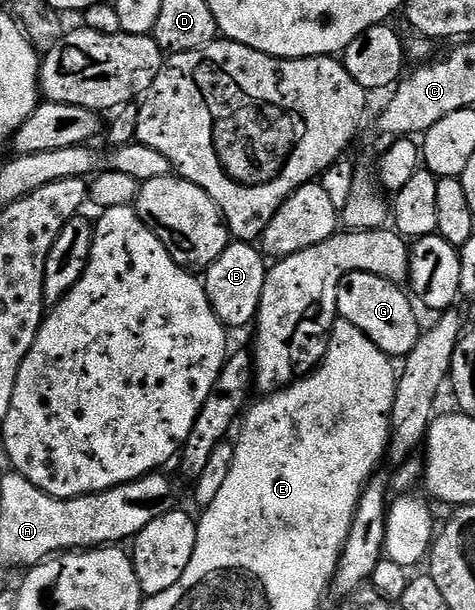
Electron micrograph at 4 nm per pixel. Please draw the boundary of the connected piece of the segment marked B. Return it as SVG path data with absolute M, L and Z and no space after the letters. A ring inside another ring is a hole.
M236 240L230 241L229 247L210 264L208 270L204 271L203 281L207 292L207 300L211 300L211 308L215 312L215 316L219 316L219 320L226 328L245 326L248 322L250 325L256 319L259 312L259 300L263 296L266 273L267 259L260 249L252 242L238 242Z

